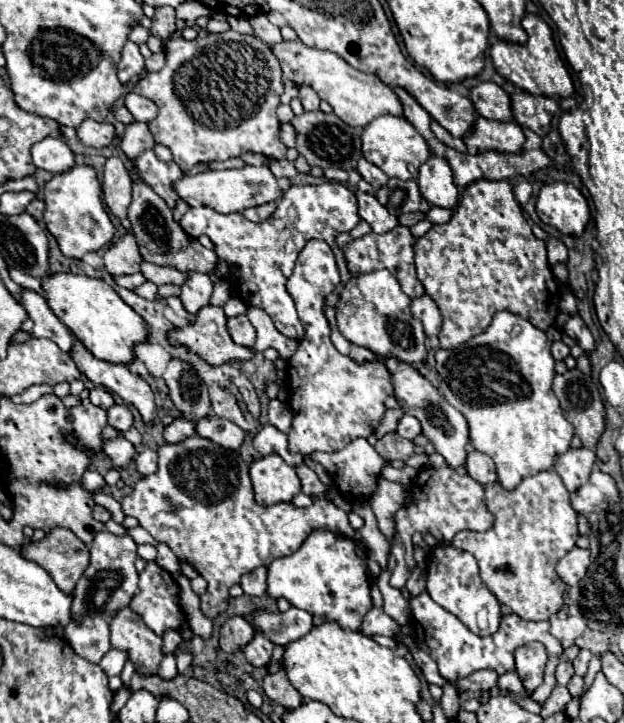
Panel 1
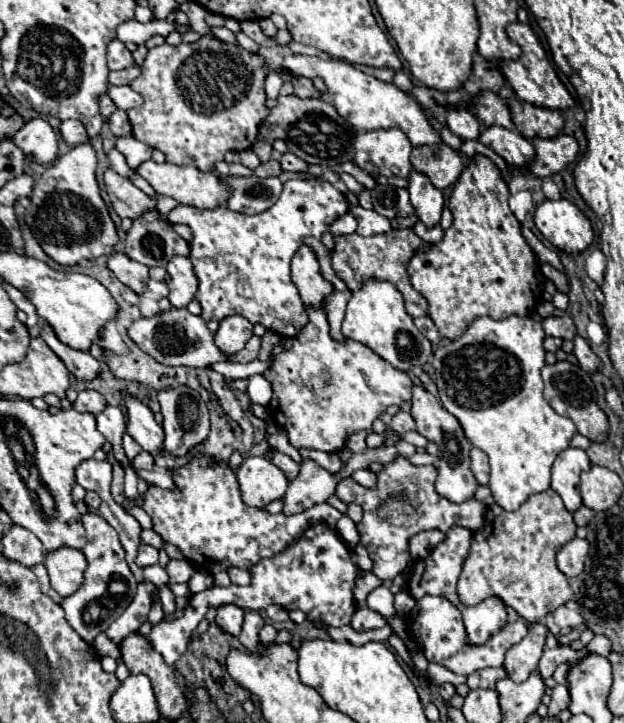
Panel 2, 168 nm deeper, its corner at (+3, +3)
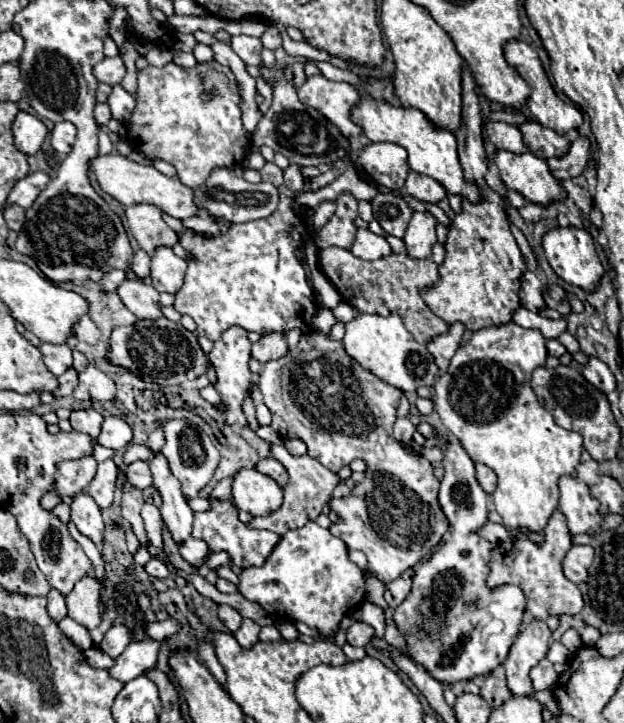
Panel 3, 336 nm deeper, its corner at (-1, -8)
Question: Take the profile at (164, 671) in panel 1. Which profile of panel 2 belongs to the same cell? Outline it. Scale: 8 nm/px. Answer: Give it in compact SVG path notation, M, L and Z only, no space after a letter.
M317 525L315 529L307 529L307 533L303 533L303 537L299 537L299 541L295 541L295 545L289 545L283 553L263 559L259 561L259 565L253 565L251 585L230 585L229 587L214 585L193 595L183 617L171 619L171 621L163 619L149 633L149 641L159 653L163 653L165 663L173 667L179 655L185 653L189 635L204 619L207 609L217 609L225 604L259 611L269 607L271 603L277 603L287 611L301 609L309 621L323 621L331 627L343 627L351 623L353 613L361 607L353 595L357 575L359 575L359 569L351 559L351 549L347 547L347 543L343 543L343 539L333 529L327 529L327 525Z

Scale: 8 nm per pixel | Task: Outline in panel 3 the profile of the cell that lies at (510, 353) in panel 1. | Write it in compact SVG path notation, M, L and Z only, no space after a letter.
M513 322L481 328L473 332L467 344L459 346L451 366L437 378L433 386L435 408L445 428L459 438L473 462L483 462L495 470L499 484L493 494L493 504L497 514L503 518L503 526L519 526L533 532L543 532L547 520L557 510L559 478L577 474L577 464L583 450L583 438L577 432L557 426L553 416L537 402L537 396L531 388L531 372L543 366L545 358L545 338L535 328L521 328Z

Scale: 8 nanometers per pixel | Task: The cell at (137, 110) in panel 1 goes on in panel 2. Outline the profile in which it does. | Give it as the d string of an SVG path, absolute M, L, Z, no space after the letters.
M109 87L107 95L123 111L129 111L133 107L141 107L143 105L143 97L139 93L135 93L131 87Z

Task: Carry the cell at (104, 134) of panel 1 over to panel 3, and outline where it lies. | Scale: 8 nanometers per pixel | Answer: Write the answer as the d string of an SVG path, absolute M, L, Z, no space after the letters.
M57 122L49 134L49 142L59 154L69 154L75 140L77 140L77 128L71 122Z

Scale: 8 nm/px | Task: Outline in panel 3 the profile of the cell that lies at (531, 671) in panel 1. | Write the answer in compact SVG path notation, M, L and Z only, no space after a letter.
M529 620L523 632L517 634L507 660L503 662L507 686L513 696L531 696L533 684L529 670L545 658L551 640L551 630L541 620Z

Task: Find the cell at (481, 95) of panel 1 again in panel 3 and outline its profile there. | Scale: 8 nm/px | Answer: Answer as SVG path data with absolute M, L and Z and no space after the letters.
M487 122L485 126L489 142L497 150L509 150L513 154L523 154L527 152L527 146L521 140L521 132L517 126L505 124L505 122Z

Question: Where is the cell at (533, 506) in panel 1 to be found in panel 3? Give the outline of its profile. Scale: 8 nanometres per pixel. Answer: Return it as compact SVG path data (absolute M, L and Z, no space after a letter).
M557 510L553 512L545 528L545 542L541 546L533 544L529 538L519 538L519 540L505 540L495 548L495 552L491 552L487 586L489 588L495 588L499 584L519 586L527 596L527 612L537 620L547 620L547 616L579 614L583 610L581 592L571 580L565 578L561 566L569 548L571 548L571 534L565 516Z

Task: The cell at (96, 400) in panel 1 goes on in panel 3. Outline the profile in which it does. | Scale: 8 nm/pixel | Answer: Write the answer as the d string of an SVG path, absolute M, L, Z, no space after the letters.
M87 408L87 410L73 410L71 416L69 416L69 422L73 426L73 430L77 432L83 432L83 434L89 434L93 442L97 442L97 436L101 432L101 422L103 422L103 416L93 410L93 408Z

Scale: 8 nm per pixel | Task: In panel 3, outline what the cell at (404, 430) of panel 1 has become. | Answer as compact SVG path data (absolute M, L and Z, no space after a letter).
M405 416L405 418L397 418L397 422L393 424L393 430L395 430L395 438L399 442L409 442L415 432L415 426L411 424L409 416Z

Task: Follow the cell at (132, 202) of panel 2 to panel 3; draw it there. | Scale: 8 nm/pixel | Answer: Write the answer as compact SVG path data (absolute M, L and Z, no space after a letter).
M139 204L125 208L125 214L135 240L147 254L151 254L157 246L177 244L177 234L165 224L159 208L151 204Z

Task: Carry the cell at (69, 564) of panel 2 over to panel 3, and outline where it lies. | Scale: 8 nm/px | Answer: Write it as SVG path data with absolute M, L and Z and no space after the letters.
M85 576L81 578L73 592L65 596L67 600L67 610L69 616L83 624L85 628L95 628L101 624L101 614L103 614L103 586L91 578Z

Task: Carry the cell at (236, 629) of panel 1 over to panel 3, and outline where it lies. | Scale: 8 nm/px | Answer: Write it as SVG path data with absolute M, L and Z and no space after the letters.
M221 604L221 606L219 606L219 618L221 618L221 622L223 622L231 632L235 632L235 630L239 628L239 624L243 622L241 614L239 614L235 608L227 606L227 604Z

